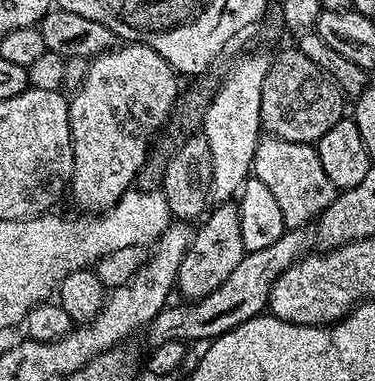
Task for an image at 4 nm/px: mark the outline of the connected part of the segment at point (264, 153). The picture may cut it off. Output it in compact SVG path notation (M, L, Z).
M263 138L254 154L252 175L268 185L268 190L275 195L276 202L280 204L280 213L284 213L284 221L290 229L313 224L328 209L328 205L332 205L336 194L332 181L328 181L328 173L324 173L324 165L320 165L317 146L309 143Z

